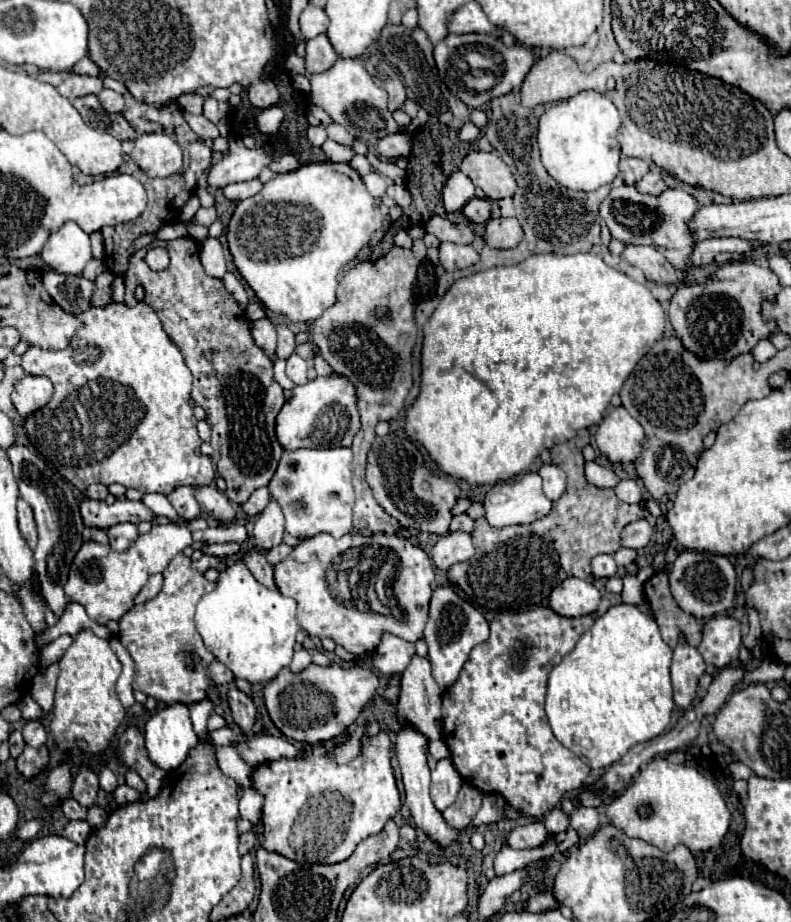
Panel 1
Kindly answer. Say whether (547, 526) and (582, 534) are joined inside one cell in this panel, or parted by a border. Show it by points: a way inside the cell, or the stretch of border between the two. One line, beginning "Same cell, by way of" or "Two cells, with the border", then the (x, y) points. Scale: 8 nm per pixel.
Same cell, by way of (558, 519)

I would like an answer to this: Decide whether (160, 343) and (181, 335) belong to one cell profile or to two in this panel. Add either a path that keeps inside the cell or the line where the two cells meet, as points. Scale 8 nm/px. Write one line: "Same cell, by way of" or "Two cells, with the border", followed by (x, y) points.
Two cells, with the border (150, 305), (156, 311), (160, 321), (162, 321), (164, 331), (182, 350), (186, 365), (190, 368), (192, 374)

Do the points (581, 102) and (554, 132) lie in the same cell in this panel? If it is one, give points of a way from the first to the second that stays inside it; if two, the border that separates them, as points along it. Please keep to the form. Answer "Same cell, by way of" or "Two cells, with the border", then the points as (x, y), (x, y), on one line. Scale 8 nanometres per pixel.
Same cell, by way of (568, 116)

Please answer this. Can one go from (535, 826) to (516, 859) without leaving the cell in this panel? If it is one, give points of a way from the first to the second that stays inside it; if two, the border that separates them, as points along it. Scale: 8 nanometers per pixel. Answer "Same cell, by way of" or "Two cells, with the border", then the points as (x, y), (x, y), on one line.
Two cells, with the border (506, 844), (512, 847), (512, 849), (531, 849), (534, 847), (542, 846), (542, 843), (545, 843), (545, 840), (549, 838), (549, 836)

